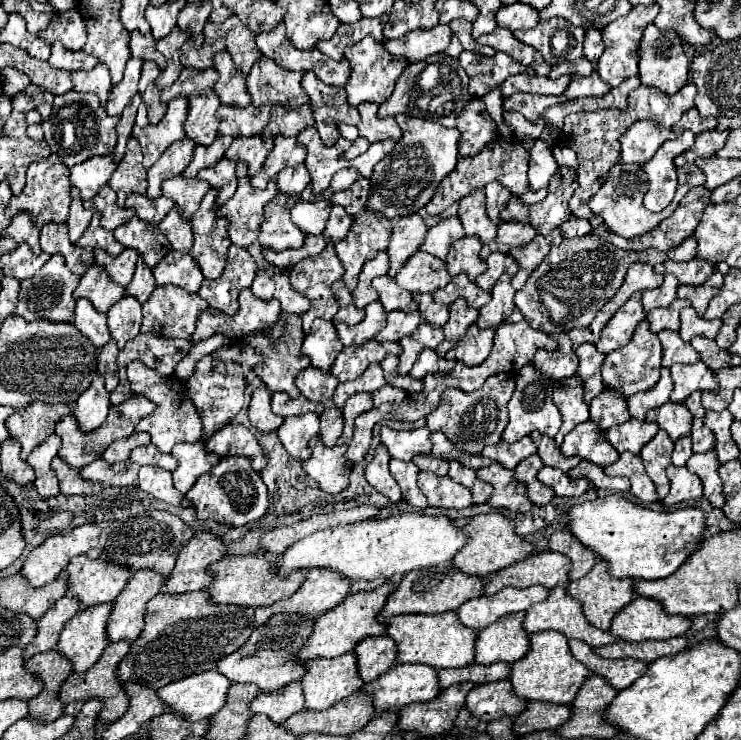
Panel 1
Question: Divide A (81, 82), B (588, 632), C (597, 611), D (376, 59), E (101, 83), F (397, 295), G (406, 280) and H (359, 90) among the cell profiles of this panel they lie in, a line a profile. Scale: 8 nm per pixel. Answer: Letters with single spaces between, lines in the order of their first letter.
A E
B
C
D H
F
G

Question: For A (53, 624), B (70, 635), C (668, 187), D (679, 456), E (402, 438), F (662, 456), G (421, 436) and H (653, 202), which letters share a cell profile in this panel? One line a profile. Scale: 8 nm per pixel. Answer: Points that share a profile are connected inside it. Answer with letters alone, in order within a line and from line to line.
A
B
C H
D
E G
F

